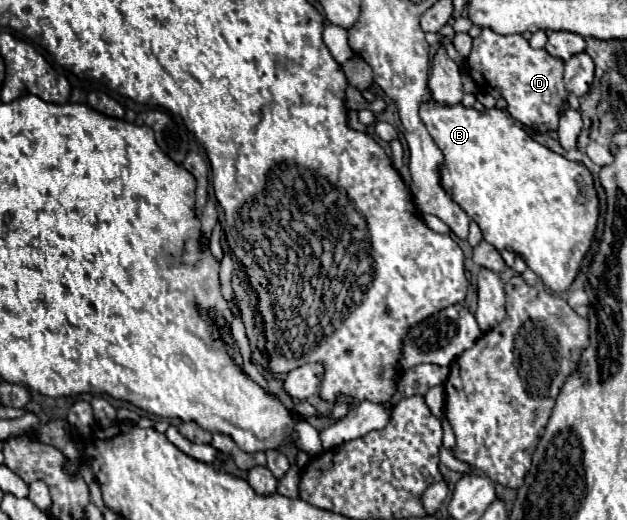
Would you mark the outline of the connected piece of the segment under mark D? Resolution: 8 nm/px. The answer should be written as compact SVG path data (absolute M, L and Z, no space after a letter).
M482 29L474 39L472 53L466 57L470 77L480 91L504 97L508 113L524 127L536 133L548 133L558 129L558 105L566 101L568 91L562 81L564 63L546 53L546 49L534 49L522 35L500 35L492 29Z

